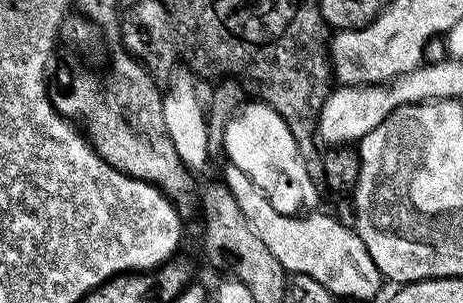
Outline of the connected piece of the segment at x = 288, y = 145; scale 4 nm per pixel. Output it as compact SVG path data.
M256 100L244 105L225 131L223 153L225 158L228 158L229 165L242 171L251 180L252 185L270 199L275 211L295 217L319 207L317 206L318 188L310 176L310 166L302 159L298 144L295 143L294 134L286 124L285 118L266 103Z

